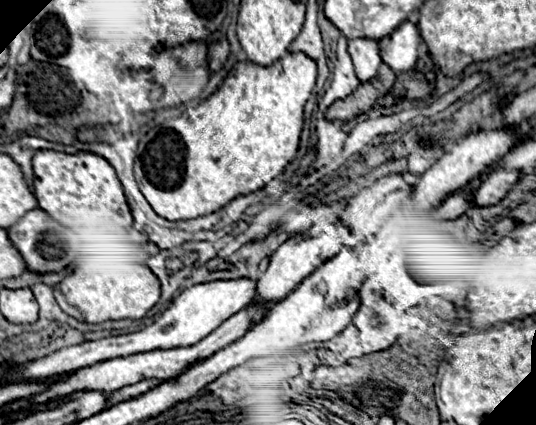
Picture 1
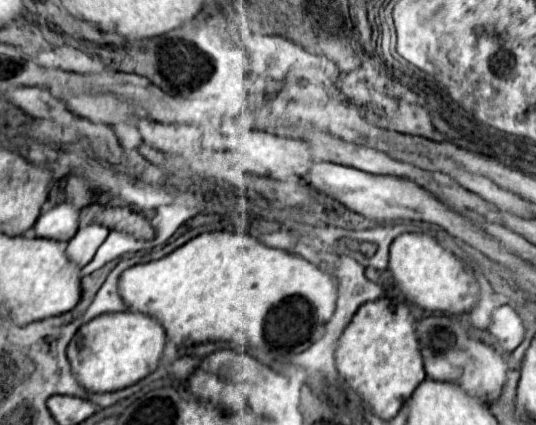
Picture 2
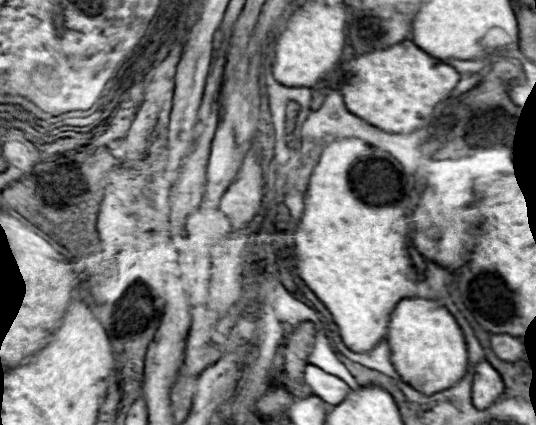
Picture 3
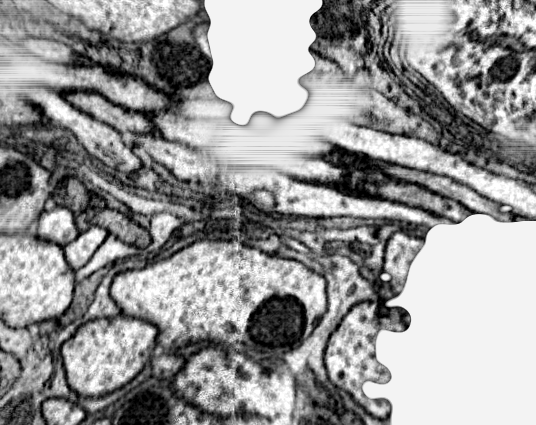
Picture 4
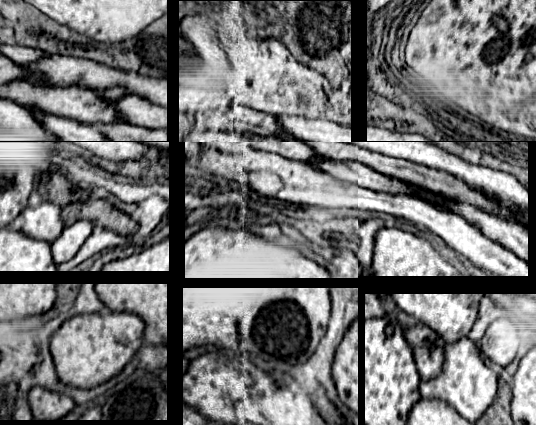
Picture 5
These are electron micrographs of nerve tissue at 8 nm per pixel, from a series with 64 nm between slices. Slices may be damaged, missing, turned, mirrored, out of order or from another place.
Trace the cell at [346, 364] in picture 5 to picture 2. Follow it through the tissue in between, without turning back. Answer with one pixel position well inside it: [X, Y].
[378, 355]

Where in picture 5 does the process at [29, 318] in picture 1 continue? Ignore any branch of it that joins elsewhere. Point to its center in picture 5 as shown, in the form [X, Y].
[501, 342]

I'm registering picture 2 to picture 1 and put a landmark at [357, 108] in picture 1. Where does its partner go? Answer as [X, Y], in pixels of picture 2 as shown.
[131, 215]

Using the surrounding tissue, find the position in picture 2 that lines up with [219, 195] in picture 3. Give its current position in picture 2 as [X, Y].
[295, 169]

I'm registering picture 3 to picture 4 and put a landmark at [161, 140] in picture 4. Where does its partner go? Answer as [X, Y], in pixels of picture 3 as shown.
[207, 318]

